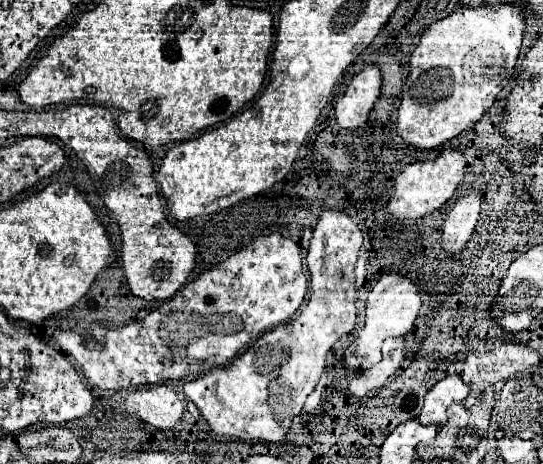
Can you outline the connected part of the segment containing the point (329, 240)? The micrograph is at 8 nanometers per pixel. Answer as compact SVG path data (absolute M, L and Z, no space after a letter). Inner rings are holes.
M333 209L323 211L317 227L313 229L311 247L307 253L311 297L305 305L305 311L301 311L295 321L263 333L233 363L217 367L207 375L183 385L185 397L199 407L213 433L227 437L251 433L249 439L265 439L275 443L281 437L281 429L271 429L271 425L283 425L285 429L283 409L287 409L289 415L301 413L307 395L315 389L325 369L325 357L335 339L353 329L357 317L353 267L362 243L363 234L351 217ZM273 407L281 407L281 413L271 413L275 411Z

